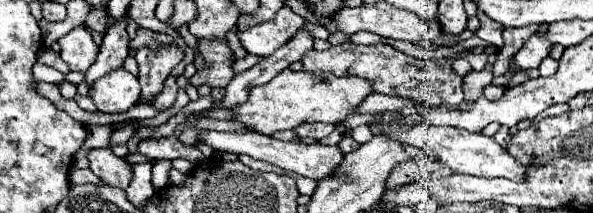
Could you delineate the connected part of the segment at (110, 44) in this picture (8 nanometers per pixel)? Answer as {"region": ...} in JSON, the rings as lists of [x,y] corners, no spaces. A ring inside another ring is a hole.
{"region":[[[124,18],[122,22],[116,22],[112,28],[106,30],[100,44],[100,54],[86,72],[88,88],[92,88],[92,84],[104,74],[118,70],[124,64],[126,56],[128,56],[128,40],[126,40],[126,18]]]}

